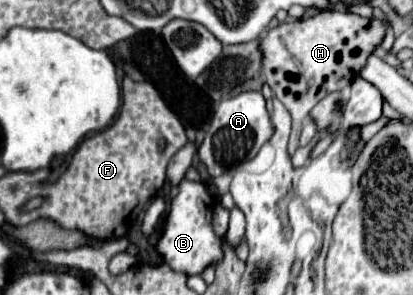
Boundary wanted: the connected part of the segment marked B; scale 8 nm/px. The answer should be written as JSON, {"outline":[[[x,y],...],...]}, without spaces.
{"outline":[[[183,179],[179,183],[179,193],[177,197],[171,201],[171,209],[165,221],[165,231],[157,243],[157,251],[163,255],[165,263],[173,269],[173,271],[183,271],[185,275],[201,275],[209,265],[217,265],[223,259],[223,239],[219,239],[211,227],[211,217],[213,217],[213,207],[215,207],[215,199],[211,197],[211,193],[207,191],[207,187],[201,181],[189,181]]]}

